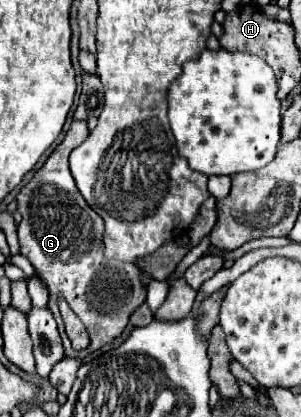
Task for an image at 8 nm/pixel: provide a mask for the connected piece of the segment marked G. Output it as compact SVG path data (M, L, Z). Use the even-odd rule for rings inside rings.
M73 120L63 142L53 150L47 162L35 172L31 182L17 194L19 212L23 216L19 224L19 252L29 258L39 272L43 284L49 288L47 308L53 312L59 334L63 338L67 358L85 358L95 350L111 344L127 326L129 316L145 302L145 286L141 282L141 270L133 262L105 260L103 256L103 220L87 206L75 180L69 172L67 156L75 144L81 144L89 136L87 120ZM57 296L63 296L71 310L85 324L91 344L77 352L65 334L63 320L57 308Z

